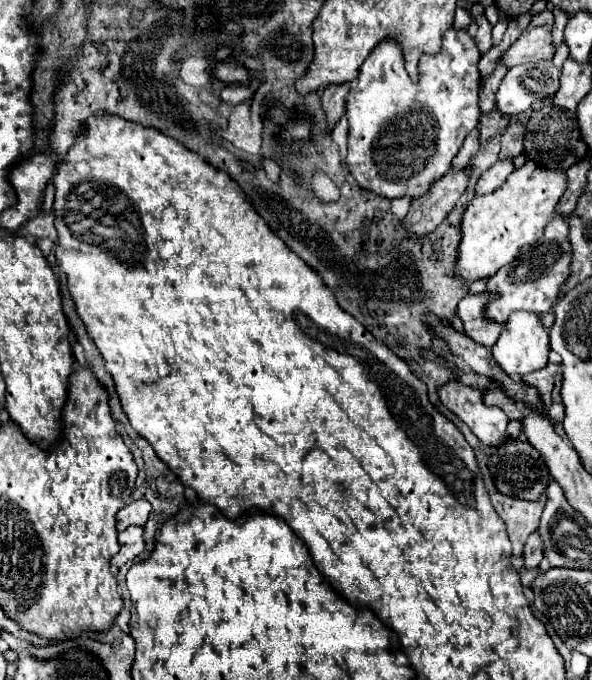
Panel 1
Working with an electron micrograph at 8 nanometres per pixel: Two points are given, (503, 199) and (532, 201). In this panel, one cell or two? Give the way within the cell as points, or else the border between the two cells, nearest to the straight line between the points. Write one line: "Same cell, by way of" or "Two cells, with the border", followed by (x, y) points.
Same cell, by way of (518, 205)

